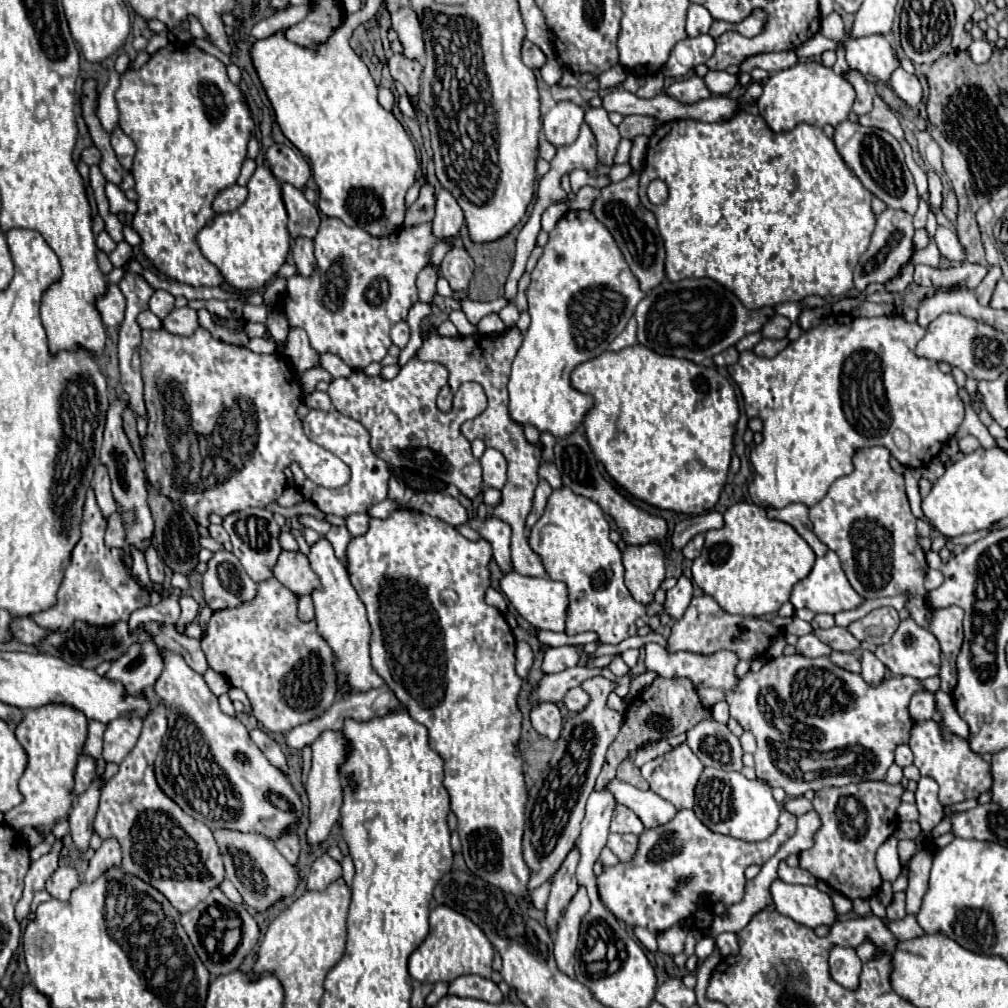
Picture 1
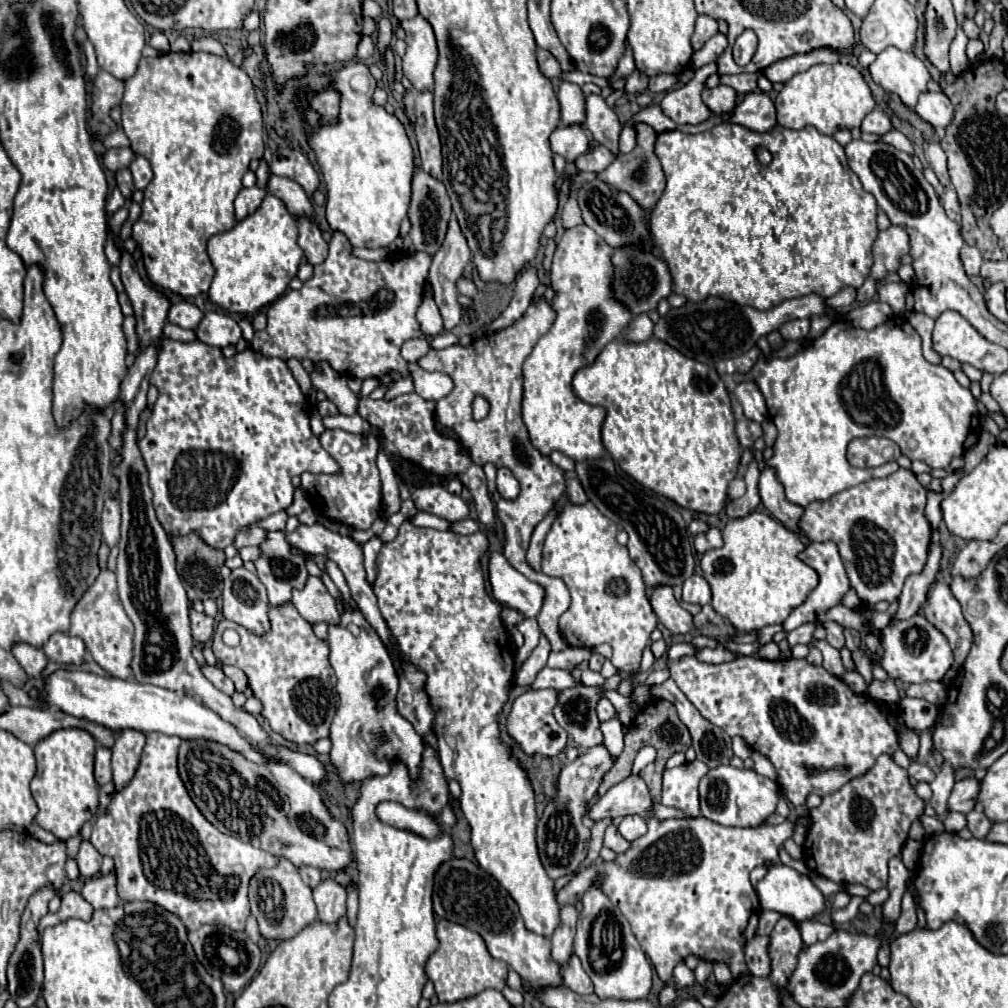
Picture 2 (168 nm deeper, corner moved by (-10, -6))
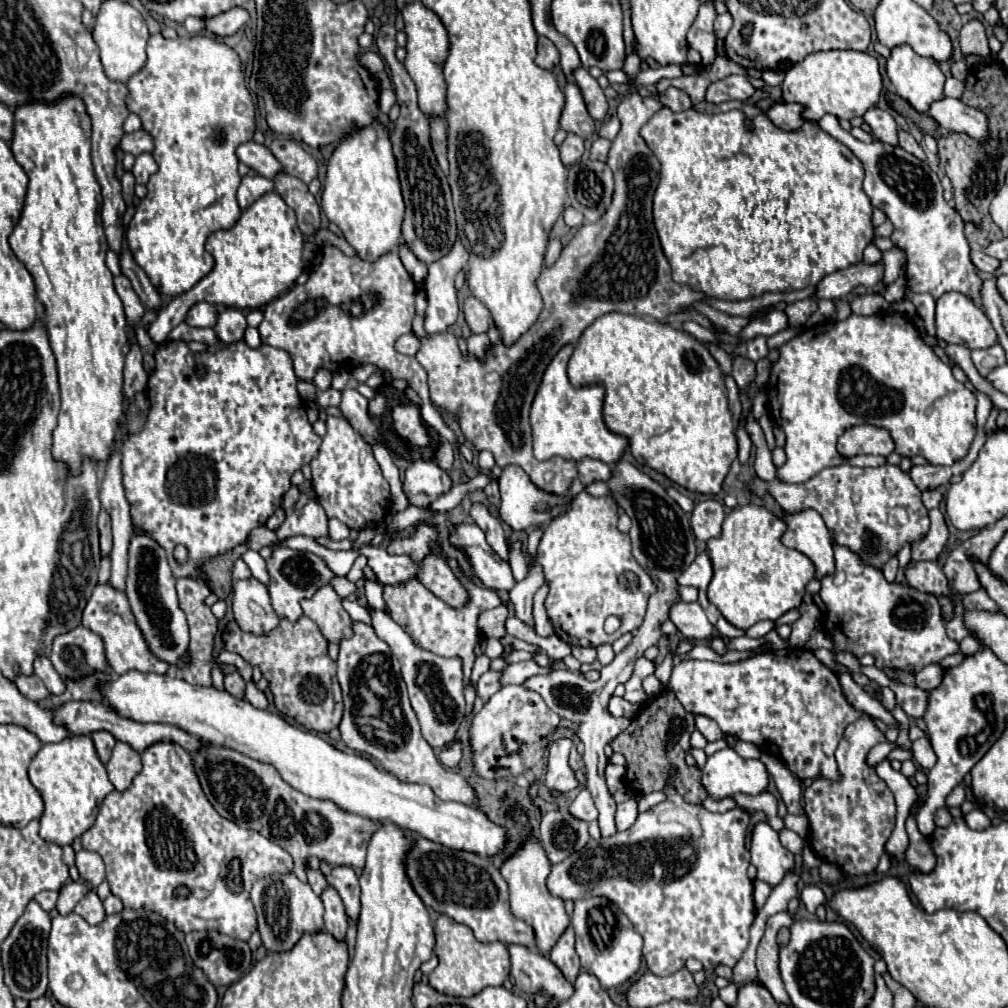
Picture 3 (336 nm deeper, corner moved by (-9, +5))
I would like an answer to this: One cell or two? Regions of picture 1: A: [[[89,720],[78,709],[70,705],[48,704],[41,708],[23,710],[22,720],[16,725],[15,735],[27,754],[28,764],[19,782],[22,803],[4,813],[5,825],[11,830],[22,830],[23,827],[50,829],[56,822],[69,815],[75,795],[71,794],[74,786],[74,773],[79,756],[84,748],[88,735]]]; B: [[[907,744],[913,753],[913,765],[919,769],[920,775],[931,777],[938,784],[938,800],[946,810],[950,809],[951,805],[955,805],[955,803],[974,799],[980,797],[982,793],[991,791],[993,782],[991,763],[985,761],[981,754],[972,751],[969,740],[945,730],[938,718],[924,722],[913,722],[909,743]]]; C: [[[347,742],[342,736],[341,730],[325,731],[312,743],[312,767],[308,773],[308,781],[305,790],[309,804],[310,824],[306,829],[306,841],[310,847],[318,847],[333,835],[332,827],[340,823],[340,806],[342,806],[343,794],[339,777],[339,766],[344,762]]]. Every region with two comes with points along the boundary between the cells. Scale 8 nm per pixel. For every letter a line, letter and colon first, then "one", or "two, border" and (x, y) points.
A: one
B: one
C: one

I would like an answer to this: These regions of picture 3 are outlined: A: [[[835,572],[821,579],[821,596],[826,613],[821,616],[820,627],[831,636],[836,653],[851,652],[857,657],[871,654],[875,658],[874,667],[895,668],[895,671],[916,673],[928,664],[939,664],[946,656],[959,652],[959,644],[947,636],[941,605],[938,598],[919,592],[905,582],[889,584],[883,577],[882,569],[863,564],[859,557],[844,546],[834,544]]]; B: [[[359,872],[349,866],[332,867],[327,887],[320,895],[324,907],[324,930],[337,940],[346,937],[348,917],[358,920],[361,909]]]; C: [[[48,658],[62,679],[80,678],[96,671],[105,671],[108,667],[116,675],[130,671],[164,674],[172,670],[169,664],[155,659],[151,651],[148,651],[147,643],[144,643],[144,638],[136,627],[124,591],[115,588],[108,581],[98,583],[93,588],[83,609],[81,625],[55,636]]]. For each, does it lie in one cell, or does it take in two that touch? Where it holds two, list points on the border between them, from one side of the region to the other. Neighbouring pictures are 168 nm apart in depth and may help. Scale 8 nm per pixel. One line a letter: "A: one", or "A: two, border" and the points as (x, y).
A: one
B: two, border (327, 883), (330, 883), (340, 895), (344, 910), (348, 916)
C: two, border (81, 625), (91, 629), (102, 641), (108, 666)

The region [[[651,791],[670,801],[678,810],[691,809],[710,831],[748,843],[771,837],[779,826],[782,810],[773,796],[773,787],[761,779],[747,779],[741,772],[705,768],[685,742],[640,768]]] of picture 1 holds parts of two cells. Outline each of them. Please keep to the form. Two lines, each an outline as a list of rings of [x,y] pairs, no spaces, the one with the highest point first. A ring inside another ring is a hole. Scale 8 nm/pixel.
[[[682,742],[670,752],[663,753],[663,755],[659,755],[643,765],[640,768],[640,773],[649,783],[650,790],[654,791],[662,799],[670,801],[671,805],[675,805],[676,809],[693,810],[696,784],[700,780],[704,768],[704,764],[701,764],[700,758],[696,756],[692,748]]]
[[[704,768],[696,784],[693,813],[710,831],[748,843],[771,837],[779,826],[782,806],[773,796],[773,787],[761,779],[747,779],[741,772]]]

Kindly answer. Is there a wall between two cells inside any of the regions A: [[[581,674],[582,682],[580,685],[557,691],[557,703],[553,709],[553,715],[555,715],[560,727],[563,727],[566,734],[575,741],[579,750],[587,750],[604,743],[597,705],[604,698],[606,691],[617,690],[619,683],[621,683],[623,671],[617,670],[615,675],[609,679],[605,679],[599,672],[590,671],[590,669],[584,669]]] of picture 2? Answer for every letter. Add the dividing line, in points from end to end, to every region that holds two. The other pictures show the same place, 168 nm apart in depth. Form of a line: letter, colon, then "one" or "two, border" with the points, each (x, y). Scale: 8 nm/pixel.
A: two, border (606, 679), (602, 684), (598, 685), (581, 684)

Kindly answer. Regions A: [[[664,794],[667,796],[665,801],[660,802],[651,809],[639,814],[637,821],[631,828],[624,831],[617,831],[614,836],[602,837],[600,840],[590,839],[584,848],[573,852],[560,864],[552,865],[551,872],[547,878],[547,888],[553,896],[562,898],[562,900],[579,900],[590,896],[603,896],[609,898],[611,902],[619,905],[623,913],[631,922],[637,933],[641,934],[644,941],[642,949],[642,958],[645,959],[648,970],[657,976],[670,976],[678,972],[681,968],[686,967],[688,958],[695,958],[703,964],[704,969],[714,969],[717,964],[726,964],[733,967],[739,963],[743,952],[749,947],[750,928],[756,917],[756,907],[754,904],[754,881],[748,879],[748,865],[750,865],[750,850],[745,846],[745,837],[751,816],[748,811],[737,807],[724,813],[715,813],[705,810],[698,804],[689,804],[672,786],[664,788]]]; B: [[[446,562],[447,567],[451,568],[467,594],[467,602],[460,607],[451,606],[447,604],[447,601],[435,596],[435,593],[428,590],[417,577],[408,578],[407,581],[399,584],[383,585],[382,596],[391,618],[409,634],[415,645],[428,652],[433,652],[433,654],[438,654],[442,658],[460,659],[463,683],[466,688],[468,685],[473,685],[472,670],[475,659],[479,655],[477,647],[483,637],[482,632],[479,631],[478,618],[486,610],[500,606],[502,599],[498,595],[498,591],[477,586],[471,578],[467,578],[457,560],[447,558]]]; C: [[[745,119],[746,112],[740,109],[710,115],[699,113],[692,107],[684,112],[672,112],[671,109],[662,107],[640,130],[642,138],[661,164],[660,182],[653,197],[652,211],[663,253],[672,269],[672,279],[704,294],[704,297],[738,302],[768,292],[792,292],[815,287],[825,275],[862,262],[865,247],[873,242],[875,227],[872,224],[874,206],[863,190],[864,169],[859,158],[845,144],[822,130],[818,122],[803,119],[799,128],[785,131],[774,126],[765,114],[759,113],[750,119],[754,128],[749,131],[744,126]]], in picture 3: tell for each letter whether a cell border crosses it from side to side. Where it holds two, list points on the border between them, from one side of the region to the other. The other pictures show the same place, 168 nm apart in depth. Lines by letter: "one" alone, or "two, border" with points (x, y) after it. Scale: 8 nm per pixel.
A: one
B: one
C: one

